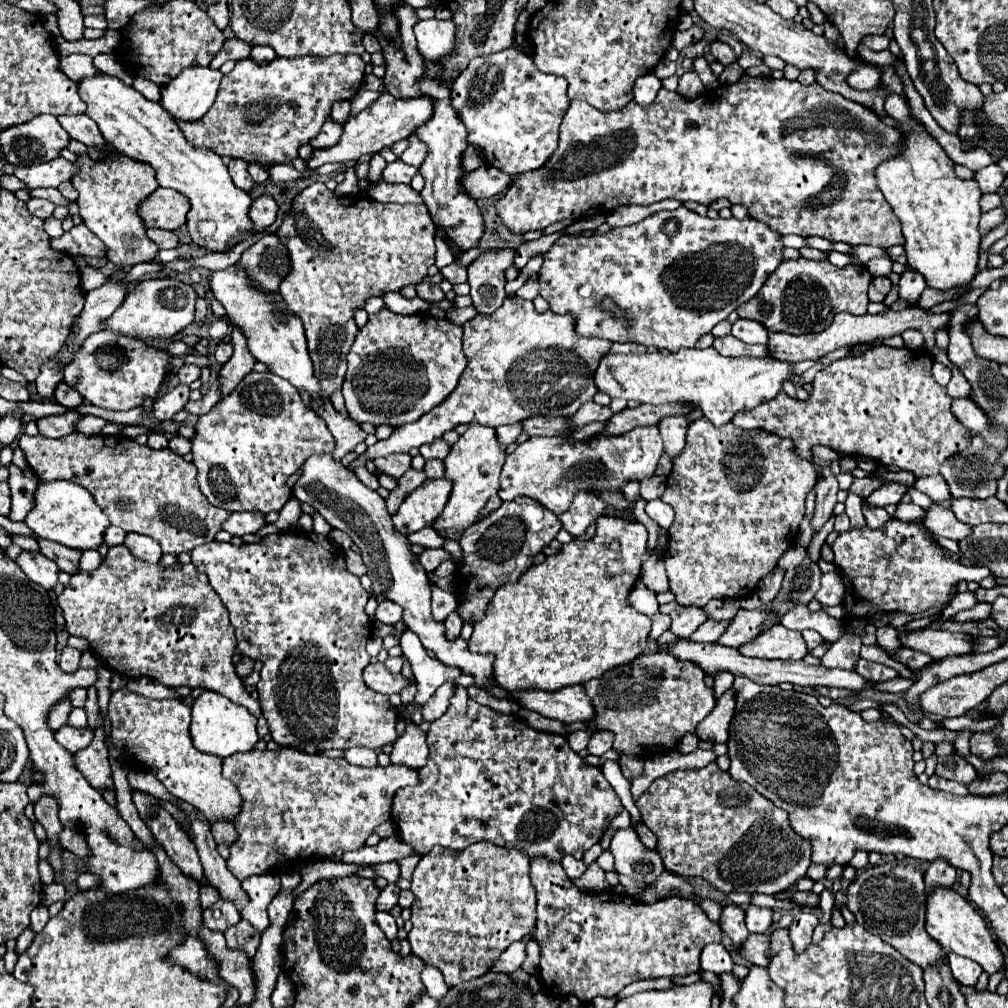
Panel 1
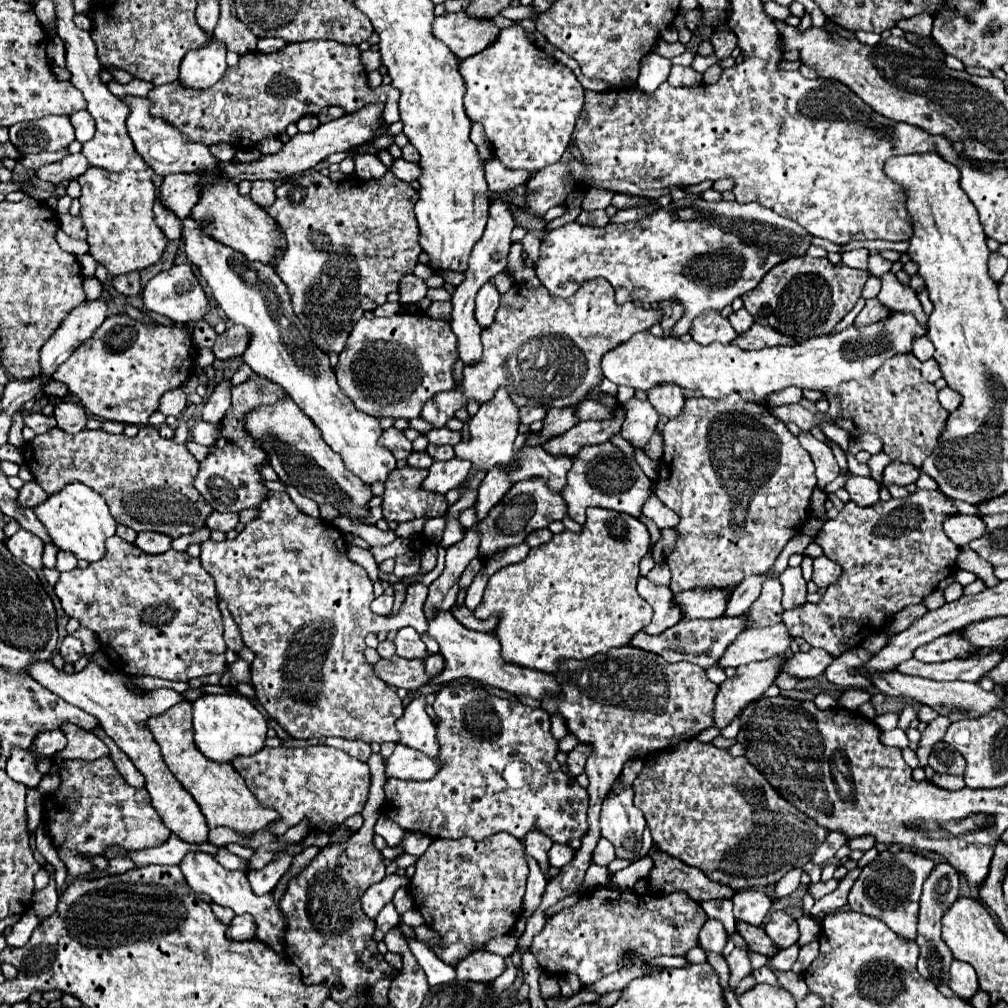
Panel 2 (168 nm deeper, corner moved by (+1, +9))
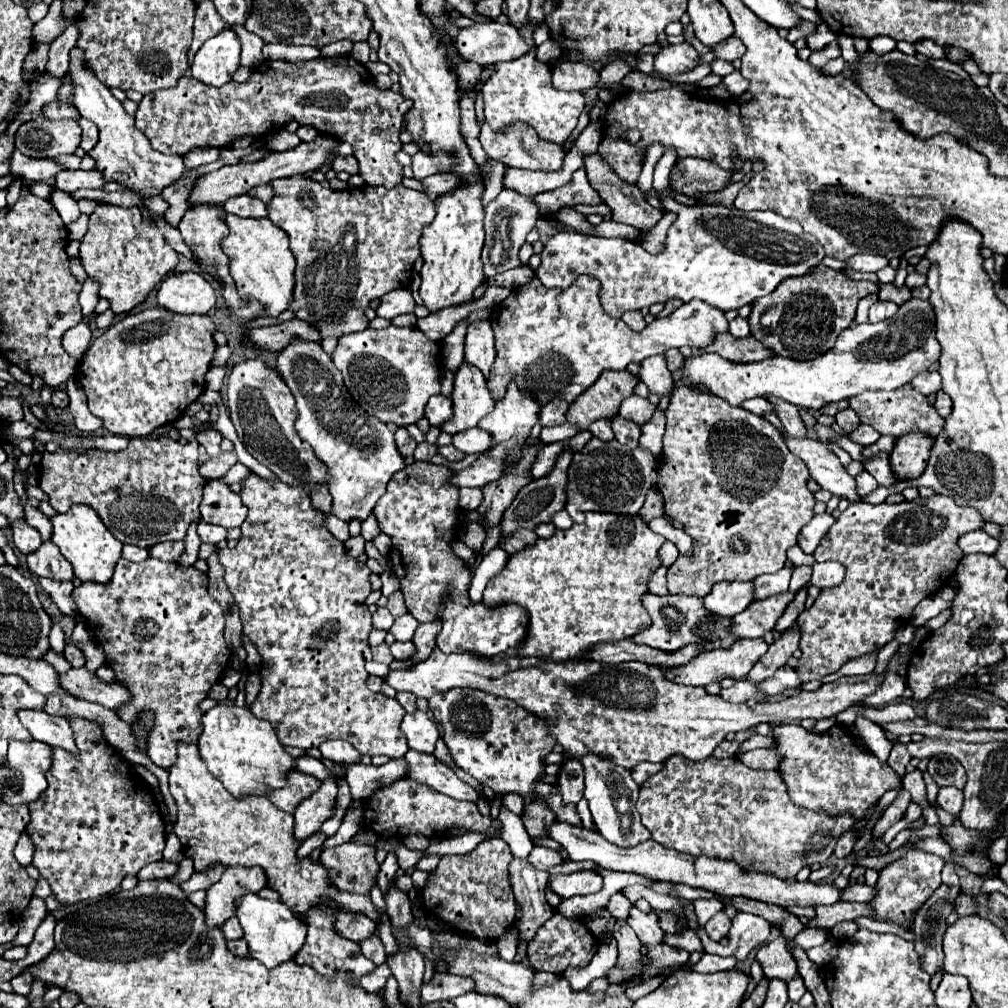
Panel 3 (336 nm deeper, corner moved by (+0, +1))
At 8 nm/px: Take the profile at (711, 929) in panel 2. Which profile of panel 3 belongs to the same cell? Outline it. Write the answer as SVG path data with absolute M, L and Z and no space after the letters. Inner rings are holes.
M717 912L717 914L715 914L715 916L705 924L705 932L709 934L711 940L719 942L723 936L727 936L729 926L731 926L731 920L729 920L725 914Z

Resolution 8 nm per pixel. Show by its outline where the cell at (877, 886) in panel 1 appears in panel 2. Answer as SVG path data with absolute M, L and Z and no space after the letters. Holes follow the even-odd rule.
M884 850L866 868L862 868L860 878L850 890L848 904L854 912L878 918L886 926L890 926L890 930L896 930L896 934L914 940L922 884L930 876L934 866L936 866L934 860L920 856L912 850L900 850L898 854Z

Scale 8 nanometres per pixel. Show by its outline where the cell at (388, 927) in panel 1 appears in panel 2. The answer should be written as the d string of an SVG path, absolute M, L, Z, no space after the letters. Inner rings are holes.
M408 940L408 942L412 946L412 954L416 956L420 968L426 972L426 978L428 978L430 986L444 984L444 982L450 982L450 980L456 978L454 966L442 962L426 944L420 944L418 940Z

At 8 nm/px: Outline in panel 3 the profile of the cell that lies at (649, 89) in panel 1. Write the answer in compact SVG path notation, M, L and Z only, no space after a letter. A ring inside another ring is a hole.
M689 42L671 44L671 46L663 46L663 50L655 56L653 70L659 76L677 76L687 70L693 70L697 66L697 60L699 54Z

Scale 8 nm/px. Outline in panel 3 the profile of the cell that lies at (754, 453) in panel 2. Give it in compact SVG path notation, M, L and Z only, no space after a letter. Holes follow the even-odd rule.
M683 384L677 386L677 390L671 396L665 418L667 418L667 430L665 430L665 438L663 438L663 456L661 456L661 466L659 466L657 488L665 498L665 514L669 518L677 520L679 524L683 524L683 530L693 538L693 554L691 556L679 556L675 560L675 564L669 566L669 570L667 570L669 594L705 596L705 594L709 594L709 590L717 582L725 582L725 580L749 582L749 580L753 580L761 574L773 574L773 572L781 570L785 566L785 560L787 560L787 550L797 544L797 534L813 518L815 496L807 490L807 482L809 482L811 476L809 476L809 470L807 470L805 462L791 454L791 450L785 446L783 434L769 420L765 420L763 416L757 416L757 414L753 414L745 408L735 408L729 402L725 402L721 398L715 398L711 394L703 394L703 392L699 392L697 388L691 388L691 386L683 386Z

